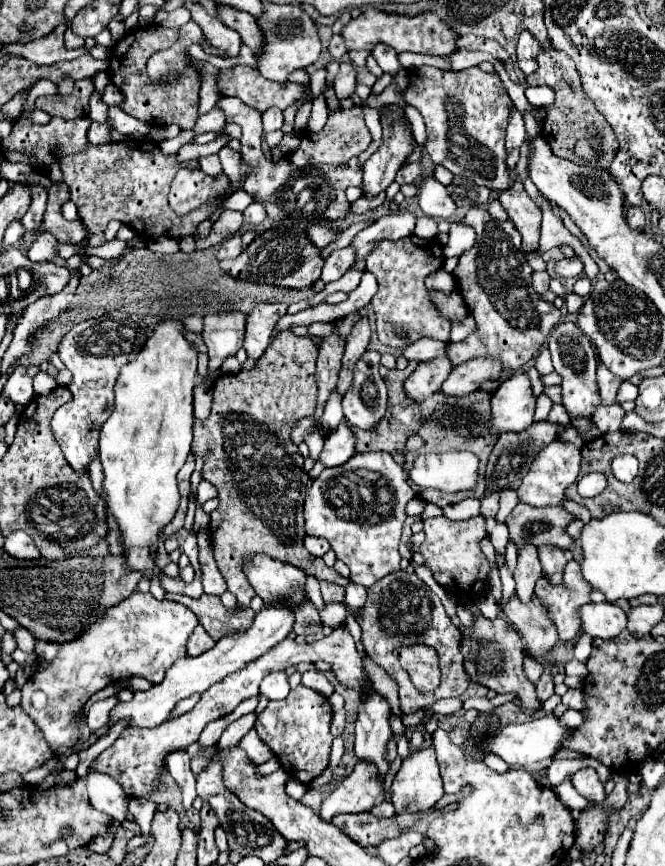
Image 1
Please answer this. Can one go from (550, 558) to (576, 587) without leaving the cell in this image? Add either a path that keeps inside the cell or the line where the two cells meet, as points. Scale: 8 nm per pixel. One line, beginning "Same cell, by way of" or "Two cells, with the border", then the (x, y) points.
Two cells, with the border (542, 576), (544, 577), (544, 580), (547, 580), (551, 585), (559, 586), (563, 582), (563, 571), (565, 565), (570, 560), (573, 559)

